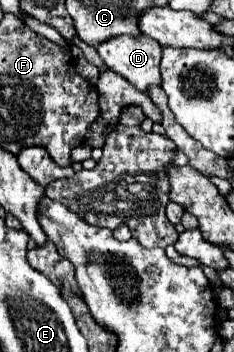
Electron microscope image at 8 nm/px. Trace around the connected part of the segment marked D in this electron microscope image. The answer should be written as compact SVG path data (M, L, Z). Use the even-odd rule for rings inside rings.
M122 36L98 46L96 50L110 70L124 76L140 92L146 92L150 84L162 86L160 78L162 46L152 38Z

